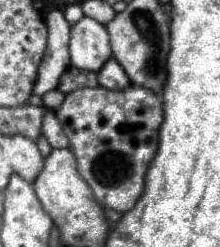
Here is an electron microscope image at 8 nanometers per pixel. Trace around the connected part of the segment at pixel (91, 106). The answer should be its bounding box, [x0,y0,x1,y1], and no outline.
[55,85,163,213]

